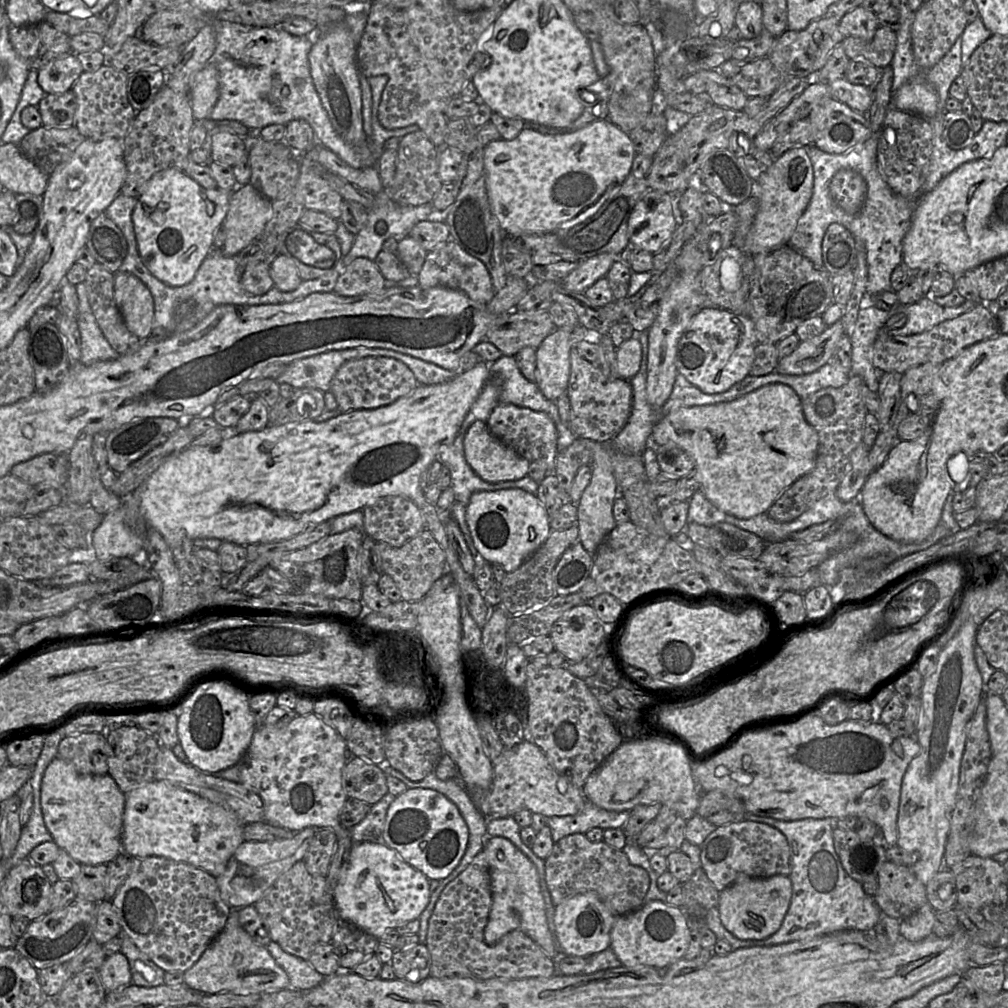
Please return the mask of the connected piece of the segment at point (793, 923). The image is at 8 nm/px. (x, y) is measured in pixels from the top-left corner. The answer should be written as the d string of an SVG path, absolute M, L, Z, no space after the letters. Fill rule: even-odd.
M746 813L744 820L767 824L785 835L790 848L789 877L792 882L792 897L780 928L771 936L761 940L741 940L732 935L722 925L718 907L712 907L706 913L705 923L718 939L727 941L734 950L810 940L819 935L847 929L873 931L881 910L873 898L864 892L862 883L851 878L843 868L833 842L833 829L835 820L838 819L804 818L782 821Z

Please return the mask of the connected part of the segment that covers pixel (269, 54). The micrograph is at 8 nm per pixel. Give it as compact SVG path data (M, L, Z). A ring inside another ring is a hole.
M215 20L214 25L216 47L211 62L218 71L219 97L209 114L209 118L213 120L236 120L251 131L258 131L258 133L262 128L271 124L286 125L292 120L303 119L312 127L318 145L328 148L353 168L376 167L376 160L373 155L380 156L385 150L384 144L387 139L391 137L401 139L409 133L420 130L415 124L394 130L385 129L381 125L377 113L388 77L378 75L368 78L372 91L372 136L371 138L367 137L365 144L357 146L348 144L333 127L313 83L308 60L313 40L306 36L294 36L276 27L251 27L224 20Z

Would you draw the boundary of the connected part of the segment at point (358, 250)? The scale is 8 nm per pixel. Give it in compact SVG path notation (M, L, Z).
M379 221L374 227L366 223L365 227L355 235L351 250L343 257L344 265L359 257L374 261L379 252L383 250L385 241L384 237L379 234L384 234L386 230L387 226L384 221Z

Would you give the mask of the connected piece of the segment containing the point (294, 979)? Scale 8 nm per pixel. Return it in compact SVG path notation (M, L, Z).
M271 941L266 948L288 975L289 987L299 991L308 991L325 979L308 960L284 951L278 943Z

